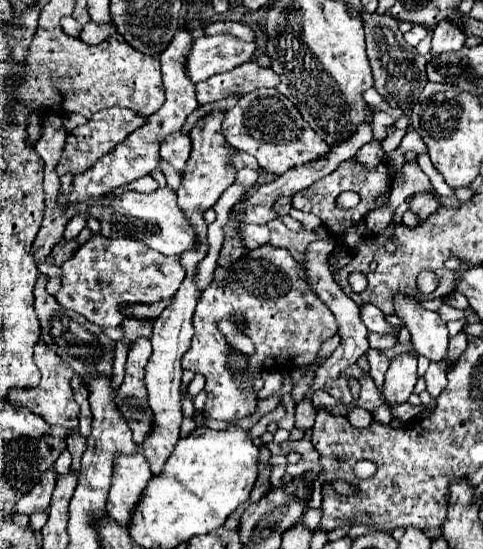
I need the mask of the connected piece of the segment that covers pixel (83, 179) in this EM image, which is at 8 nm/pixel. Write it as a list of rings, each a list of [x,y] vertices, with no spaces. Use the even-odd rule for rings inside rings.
[[[189,32],[175,34],[175,38],[167,46],[167,50],[159,56],[161,72],[163,72],[163,86],[165,86],[165,94],[167,94],[165,104],[159,108],[159,112],[151,114],[139,130],[131,132],[119,146],[115,146],[115,150],[111,150],[111,152],[107,152],[107,156],[99,158],[99,162],[95,162],[95,166],[91,166],[91,170],[87,170],[87,174],[77,174],[73,178],[73,188],[71,188],[73,194],[67,196],[69,206],[87,202],[97,196],[105,196],[111,190],[115,190],[131,180],[147,176],[153,168],[159,166],[159,142],[165,136],[179,132],[185,118],[199,106],[197,98],[195,98],[195,84],[191,82],[191,78],[187,78],[187,74],[183,74],[183,58],[187,58],[187,50],[191,50],[191,42],[193,42],[193,38]]]

